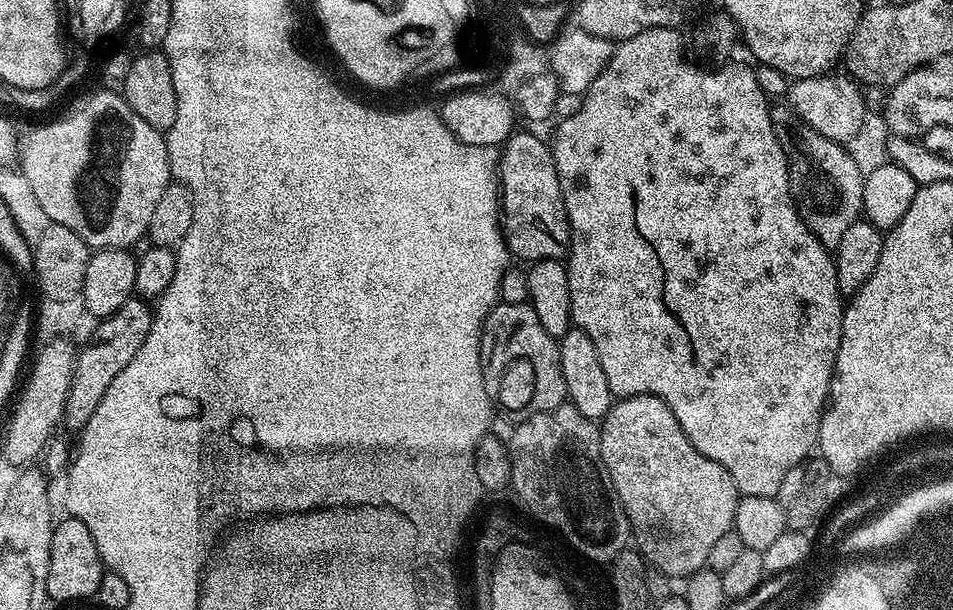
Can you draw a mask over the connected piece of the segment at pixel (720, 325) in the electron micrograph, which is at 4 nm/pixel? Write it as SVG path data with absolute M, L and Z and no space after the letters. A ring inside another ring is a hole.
M652 28L619 41L610 62L584 93L578 112L560 120L556 137L551 137L552 162L556 165L570 229L566 267L572 323L590 334L613 397L662 397L693 446L723 466L732 475L740 493L776 496L782 478L786 478L792 468L803 465L808 451L817 447L820 417L830 400L846 300L840 295L836 281L833 253L809 230L792 200L788 159L772 125L770 103L764 97L759 78L740 64L728 64L713 72L694 68L684 57L684 44L678 33L676 28Z

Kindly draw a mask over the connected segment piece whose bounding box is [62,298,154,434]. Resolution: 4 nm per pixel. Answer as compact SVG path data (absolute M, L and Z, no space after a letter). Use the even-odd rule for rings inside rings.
M133 298L122 302L122 306L114 310L114 314L103 317L97 323L95 332L87 337L86 343L76 353L72 381L64 402L63 427L68 427L73 434L83 432L98 402L102 402L110 382L118 378L118 374L122 374L126 366L130 366L130 358L134 358L142 342L146 342L146 334L150 334L153 315L153 309L147 299Z

